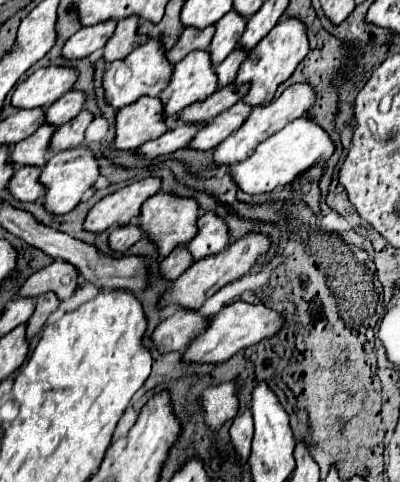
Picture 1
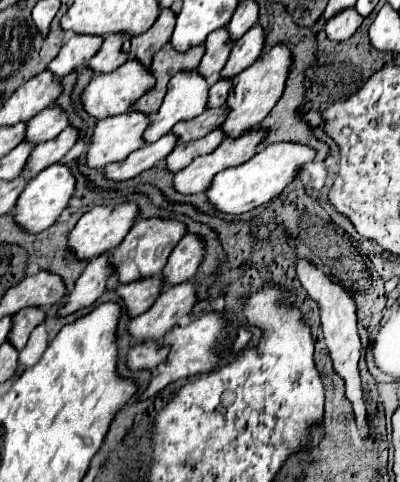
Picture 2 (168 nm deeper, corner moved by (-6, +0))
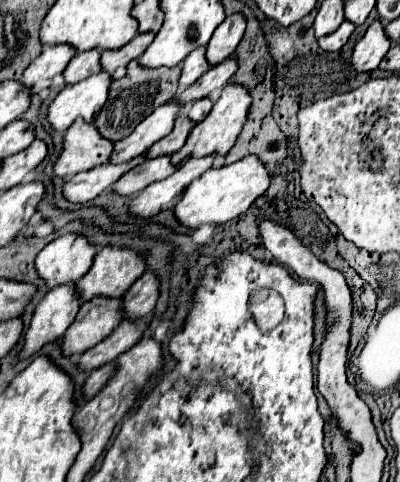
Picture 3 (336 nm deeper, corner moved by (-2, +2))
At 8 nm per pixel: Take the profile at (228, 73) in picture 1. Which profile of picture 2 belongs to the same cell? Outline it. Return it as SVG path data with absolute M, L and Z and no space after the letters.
M218 80L208 94L208 106L206 108L220 108L226 104L228 98L228 90L232 86L232 80Z

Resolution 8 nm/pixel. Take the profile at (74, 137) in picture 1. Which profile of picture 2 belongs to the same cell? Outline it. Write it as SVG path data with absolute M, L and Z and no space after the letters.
M68 128L68 130L62 130L52 142L44 142L44 144L36 144L32 148L32 154L24 166L24 172L22 176L26 180L34 178L38 172L42 172L44 168L60 162L60 158L76 144L76 138L78 138L78 132L74 128Z

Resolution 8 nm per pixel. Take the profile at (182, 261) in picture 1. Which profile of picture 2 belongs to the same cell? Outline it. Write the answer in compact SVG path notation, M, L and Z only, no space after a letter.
M152 276L152 278L142 278L130 284L118 284L116 294L124 302L126 314L134 318L156 302L156 298L160 296L160 286L162 286L162 278Z

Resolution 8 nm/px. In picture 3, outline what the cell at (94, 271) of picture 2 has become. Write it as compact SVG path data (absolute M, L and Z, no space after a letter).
M60 284L52 288L36 306L30 328L24 336L24 348L18 358L38 352L44 344L58 340L74 322L82 302L76 284Z

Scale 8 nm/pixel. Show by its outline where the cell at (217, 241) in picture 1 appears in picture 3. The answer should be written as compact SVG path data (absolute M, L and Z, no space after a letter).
M147 270L124 296L126 318L134 320L148 316L154 310L158 296L160 296L160 278L156 276L154 270Z

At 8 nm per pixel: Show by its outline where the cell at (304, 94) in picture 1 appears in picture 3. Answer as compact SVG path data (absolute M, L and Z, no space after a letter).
M216 154L212 156L202 156L202 158L190 158L180 170L176 170L172 176L150 184L138 196L132 200L130 210L138 216L154 216L160 210L170 210L180 202L180 196L188 188L192 180L196 180L200 174L212 168Z

